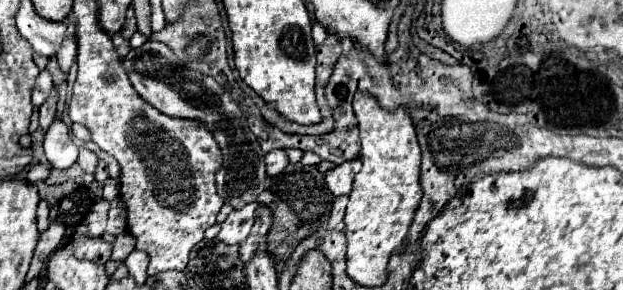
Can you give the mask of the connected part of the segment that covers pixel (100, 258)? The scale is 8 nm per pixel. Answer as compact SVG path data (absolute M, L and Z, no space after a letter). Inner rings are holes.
M101 237L75 238L70 244L79 259L89 259L99 265L105 265L111 259L111 245L105 243Z

